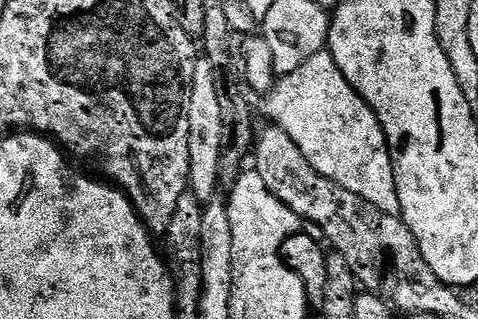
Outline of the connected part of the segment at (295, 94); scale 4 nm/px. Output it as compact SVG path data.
M328 50L307 58L299 70L280 77L270 92L264 93L263 100L265 116L269 119L266 121L274 128L283 129L323 178L331 178L343 190L359 194L359 198L387 214L400 213L393 156L379 118L375 118L363 97L357 95L351 82L343 78L343 70L335 66L335 58Z

